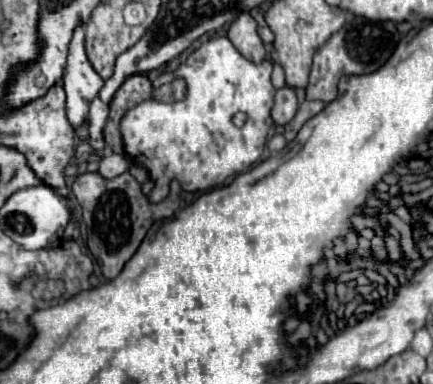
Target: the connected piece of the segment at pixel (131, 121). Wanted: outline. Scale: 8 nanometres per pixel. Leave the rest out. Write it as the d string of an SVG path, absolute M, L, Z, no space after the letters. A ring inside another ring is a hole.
M214 37L206 41L204 45L200 45L196 51L192 51L188 59L180 63L174 71L160 73L156 77L156 85L164 85L182 77L188 87L186 97L176 103L146 99L138 103L136 107L128 109L128 113L120 121L120 133L122 133L126 157L132 163L144 167L156 185L152 193L148 195L150 203L160 203L162 199L168 197L172 179L178 179L180 187L188 193L208 191L222 185L228 177L244 173L248 167L252 167L260 159L270 125L272 125L270 109L274 103L274 93L276 93L276 89L270 83L270 73L272 73L272 63L268 59L256 65L248 61L246 57L242 57L234 49L234 45L228 41L228 37ZM238 111L244 111L248 115L246 125L240 129L232 123L232 115Z

